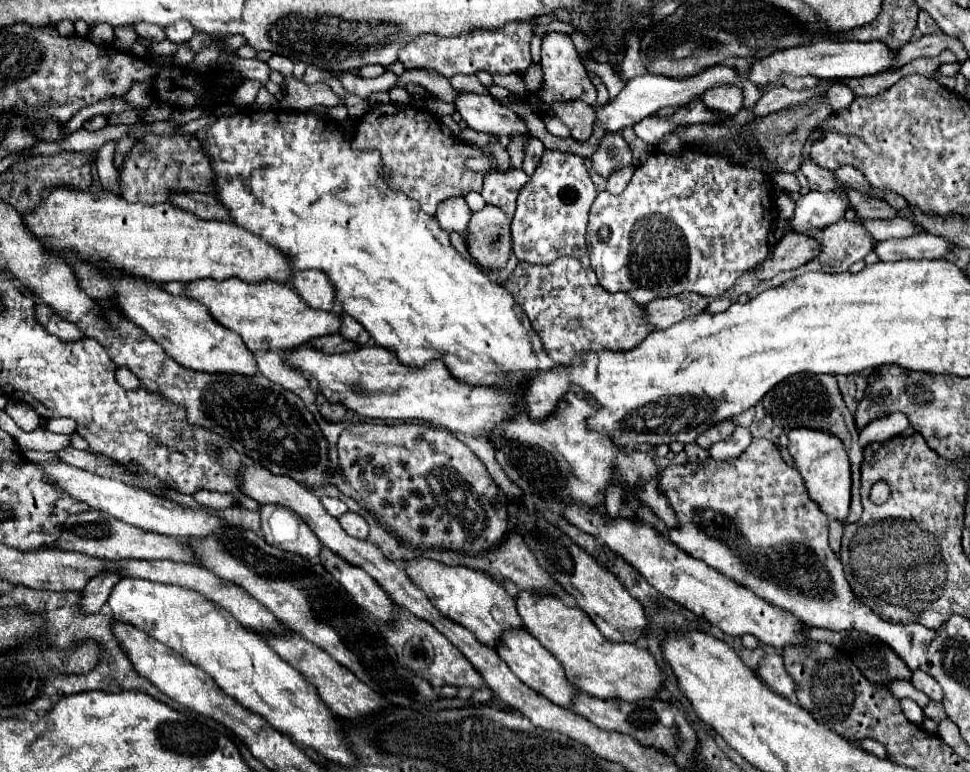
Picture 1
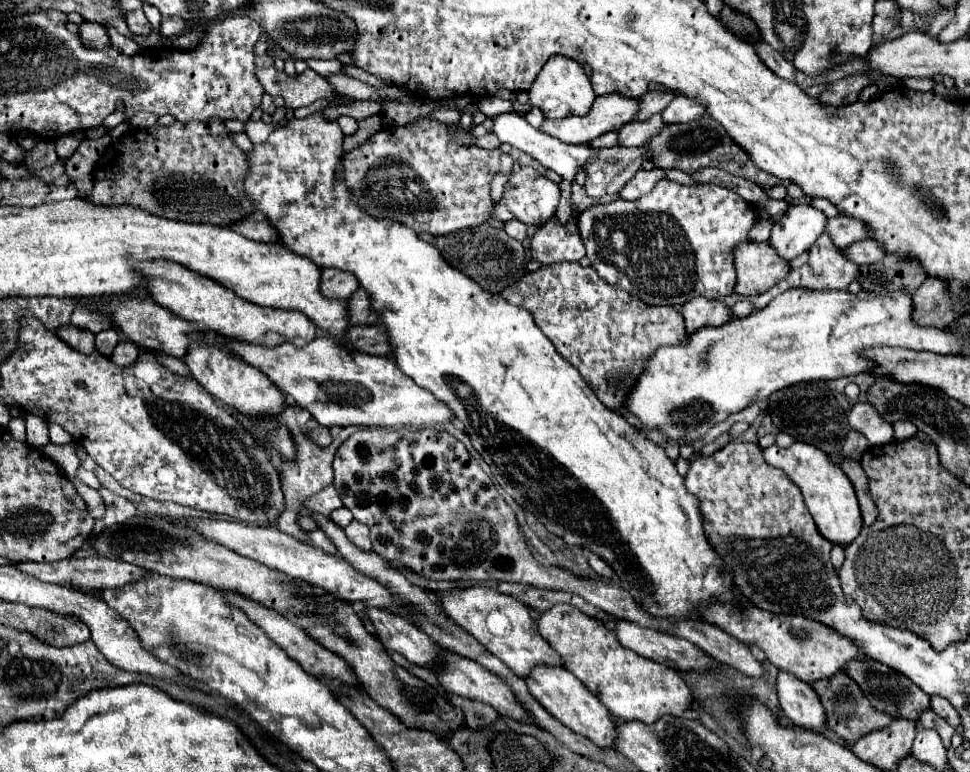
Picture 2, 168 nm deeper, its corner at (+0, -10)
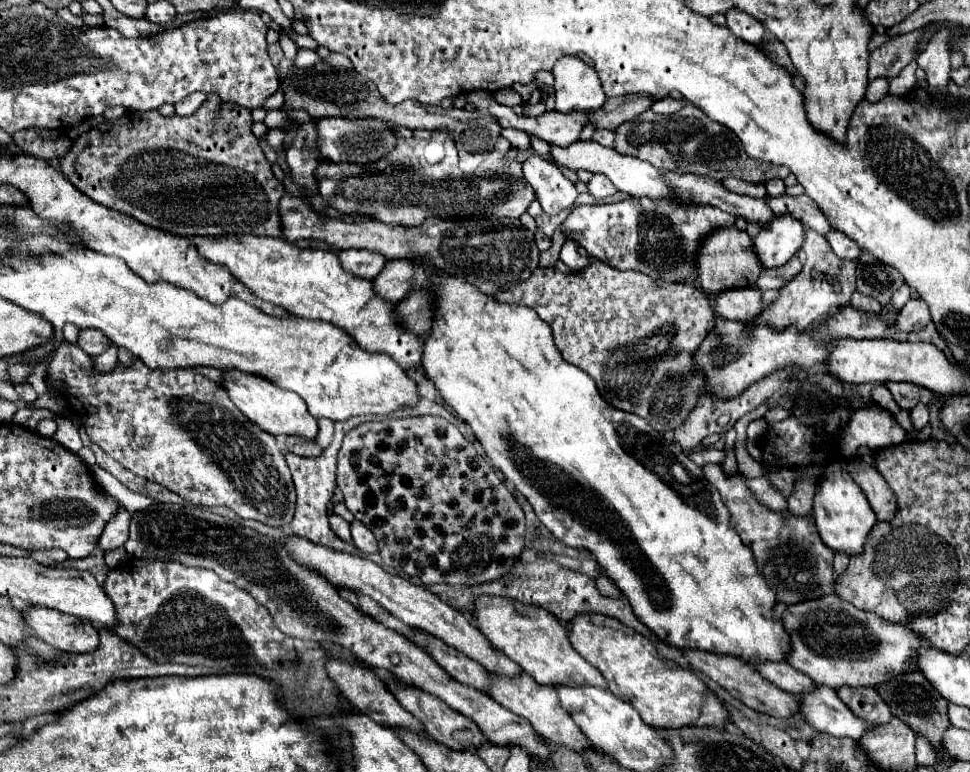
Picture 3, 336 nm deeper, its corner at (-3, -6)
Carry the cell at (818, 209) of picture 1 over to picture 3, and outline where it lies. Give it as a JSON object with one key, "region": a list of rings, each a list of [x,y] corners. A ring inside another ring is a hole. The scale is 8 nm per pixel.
{"region":[[[789,214],[775,216],[753,240],[755,256],[763,268],[779,268],[789,262],[803,246],[805,228]]]}

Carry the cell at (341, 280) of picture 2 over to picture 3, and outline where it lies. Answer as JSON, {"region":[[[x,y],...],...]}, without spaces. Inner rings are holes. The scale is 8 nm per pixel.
{"region":[[[341,250],[339,258],[343,262],[345,270],[351,270],[353,274],[373,280],[375,274],[379,274],[379,270],[383,270],[387,258],[383,258],[383,254],[375,254],[371,250]]]}

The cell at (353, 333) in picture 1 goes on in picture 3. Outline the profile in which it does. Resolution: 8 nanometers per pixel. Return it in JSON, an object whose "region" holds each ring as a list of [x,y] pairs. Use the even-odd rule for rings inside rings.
{"region":[[[407,258],[389,260],[383,272],[373,278],[375,292],[391,302],[403,300],[413,290],[413,262]]]}

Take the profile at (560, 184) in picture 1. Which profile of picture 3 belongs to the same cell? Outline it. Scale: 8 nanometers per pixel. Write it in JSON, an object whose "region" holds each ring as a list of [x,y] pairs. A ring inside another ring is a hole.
{"region":[[[567,240],[567,242],[563,244],[563,250],[561,250],[561,260],[563,260],[571,270],[583,270],[583,266],[589,266],[595,258],[591,258],[591,256],[583,258],[583,256],[579,256],[579,252],[577,252],[577,242]]]}

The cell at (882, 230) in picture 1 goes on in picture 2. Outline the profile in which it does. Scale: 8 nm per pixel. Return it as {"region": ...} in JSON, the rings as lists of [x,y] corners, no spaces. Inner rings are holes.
{"region":[[[848,216],[830,218],[828,226],[826,226],[826,234],[830,234],[830,238],[834,240],[834,244],[838,248],[848,248],[856,242],[872,240],[872,234],[870,234],[868,226],[862,220],[848,218]]]}

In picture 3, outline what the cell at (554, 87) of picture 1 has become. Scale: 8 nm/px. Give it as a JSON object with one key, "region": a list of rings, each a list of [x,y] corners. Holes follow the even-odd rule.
{"region":[[[565,56],[553,66],[555,100],[559,112],[599,110],[605,104],[605,94],[595,68],[587,66],[577,56]]]}

